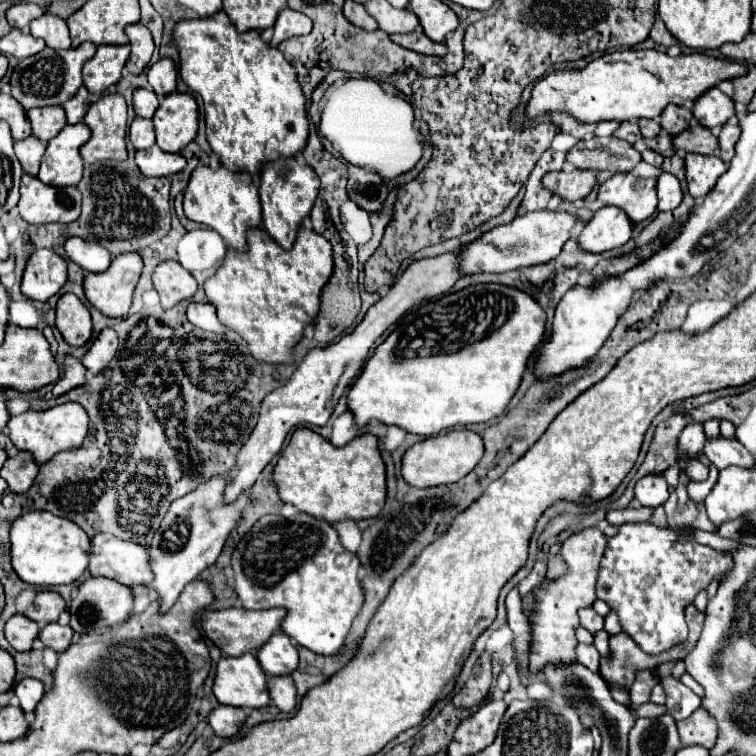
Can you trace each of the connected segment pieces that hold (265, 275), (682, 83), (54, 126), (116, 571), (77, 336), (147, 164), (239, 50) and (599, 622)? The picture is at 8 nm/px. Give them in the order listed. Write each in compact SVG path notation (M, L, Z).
M301 226L297 234L297 242L291 250L281 250L269 232L263 228L249 228L247 230L247 250L227 250L223 264L219 270L205 282L207 300L215 306L217 318L231 330L235 330L243 340L247 340L253 358L261 362L291 362L291 350L303 336L303 324L313 322L319 312L319 292L325 286L333 272L333 258L331 258L331 244L321 234Z
M619 50L591 60L585 68L555 70L541 78L531 90L531 100L525 106L525 120L537 120L547 112L563 112L583 124L655 118L667 104L691 106L719 80L743 76L745 72L747 68L739 62L697 52L671 58L659 50Z
M45 106L45 108L33 108L27 112L31 126L33 126L33 136L37 136L43 142L49 142L53 136L59 134L61 128L67 126L65 110L61 106Z
M97 534L91 540L89 572L91 576L105 576L117 582L125 582L125 586L131 586L131 588L137 584L149 584L153 580L153 572L149 568L149 550L143 548L141 544L115 538L111 534Z
M63 294L55 306L57 330L71 346L83 346L91 338L91 316L75 294Z
M151 146L147 150L139 150L135 154L135 162L141 170L141 174L149 178L161 178L161 176L173 176L185 168L185 158L181 154L163 152L157 146Z
M219 10L207 18L179 20L173 28L173 42L179 52L179 72L183 82L203 98L207 142L229 170L247 170L255 176L263 162L269 162L277 156L295 156L303 150L309 134L305 96L293 66L285 60L279 48L271 48L257 30L237 32L225 10Z
M581 608L579 620L581 620L581 626L587 628L589 632L597 632L603 628L603 616L599 616L593 608Z

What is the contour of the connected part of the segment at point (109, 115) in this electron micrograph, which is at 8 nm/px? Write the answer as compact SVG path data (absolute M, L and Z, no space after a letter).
M103 94L93 102L85 114L85 124L91 128L91 138L81 146L85 162L127 158L127 104L121 94Z

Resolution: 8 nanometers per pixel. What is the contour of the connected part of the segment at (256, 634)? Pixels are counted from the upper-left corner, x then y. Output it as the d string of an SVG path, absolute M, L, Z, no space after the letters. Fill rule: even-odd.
M229 608L229 610L207 610L203 614L203 630L205 634L221 648L227 656L241 656L251 650L261 648L277 630L281 630L281 618L285 610L269 608L269 610L245 610L245 608Z

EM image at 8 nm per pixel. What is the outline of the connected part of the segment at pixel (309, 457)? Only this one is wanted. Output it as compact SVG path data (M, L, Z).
M297 428L277 460L273 480L279 486L283 502L291 502L299 512L323 516L329 522L373 518L383 510L387 500L385 462L379 440L373 434L361 434L339 448L311 428Z

